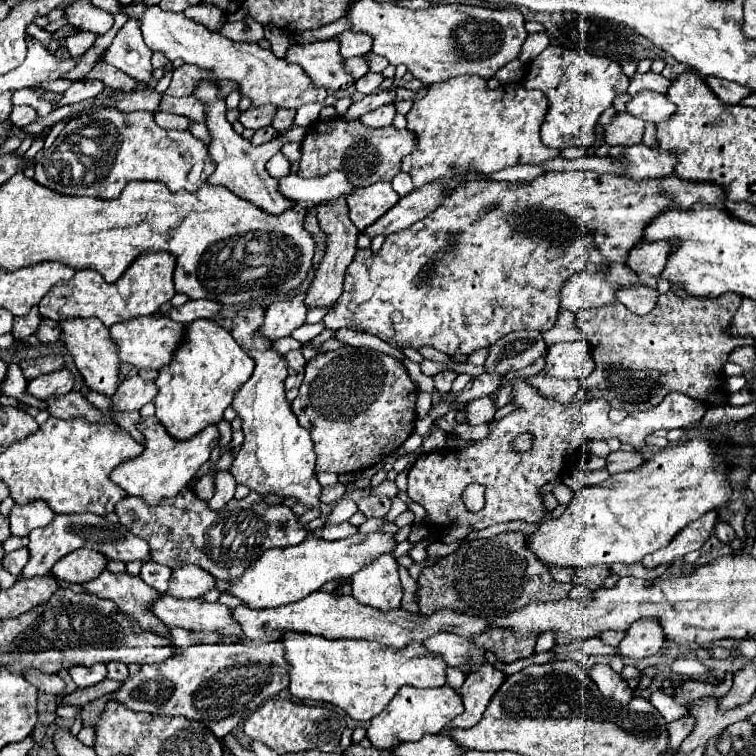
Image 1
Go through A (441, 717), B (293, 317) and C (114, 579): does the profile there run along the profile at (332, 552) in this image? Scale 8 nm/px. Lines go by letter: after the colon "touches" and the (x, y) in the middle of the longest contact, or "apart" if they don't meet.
A: apart
B: apart
C: apart

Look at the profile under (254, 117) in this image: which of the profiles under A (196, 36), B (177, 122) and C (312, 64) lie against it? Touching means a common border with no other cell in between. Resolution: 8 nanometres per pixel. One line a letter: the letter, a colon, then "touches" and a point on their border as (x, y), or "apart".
A: touches (265, 104)
B: apart
C: apart

